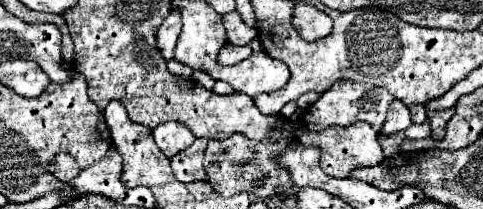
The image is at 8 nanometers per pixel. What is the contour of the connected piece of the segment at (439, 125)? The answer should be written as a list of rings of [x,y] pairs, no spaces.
[[[444,109],[444,111],[430,113],[430,125],[432,125],[432,135],[434,137],[440,137],[444,133],[444,125],[452,115],[454,115],[454,109]]]

